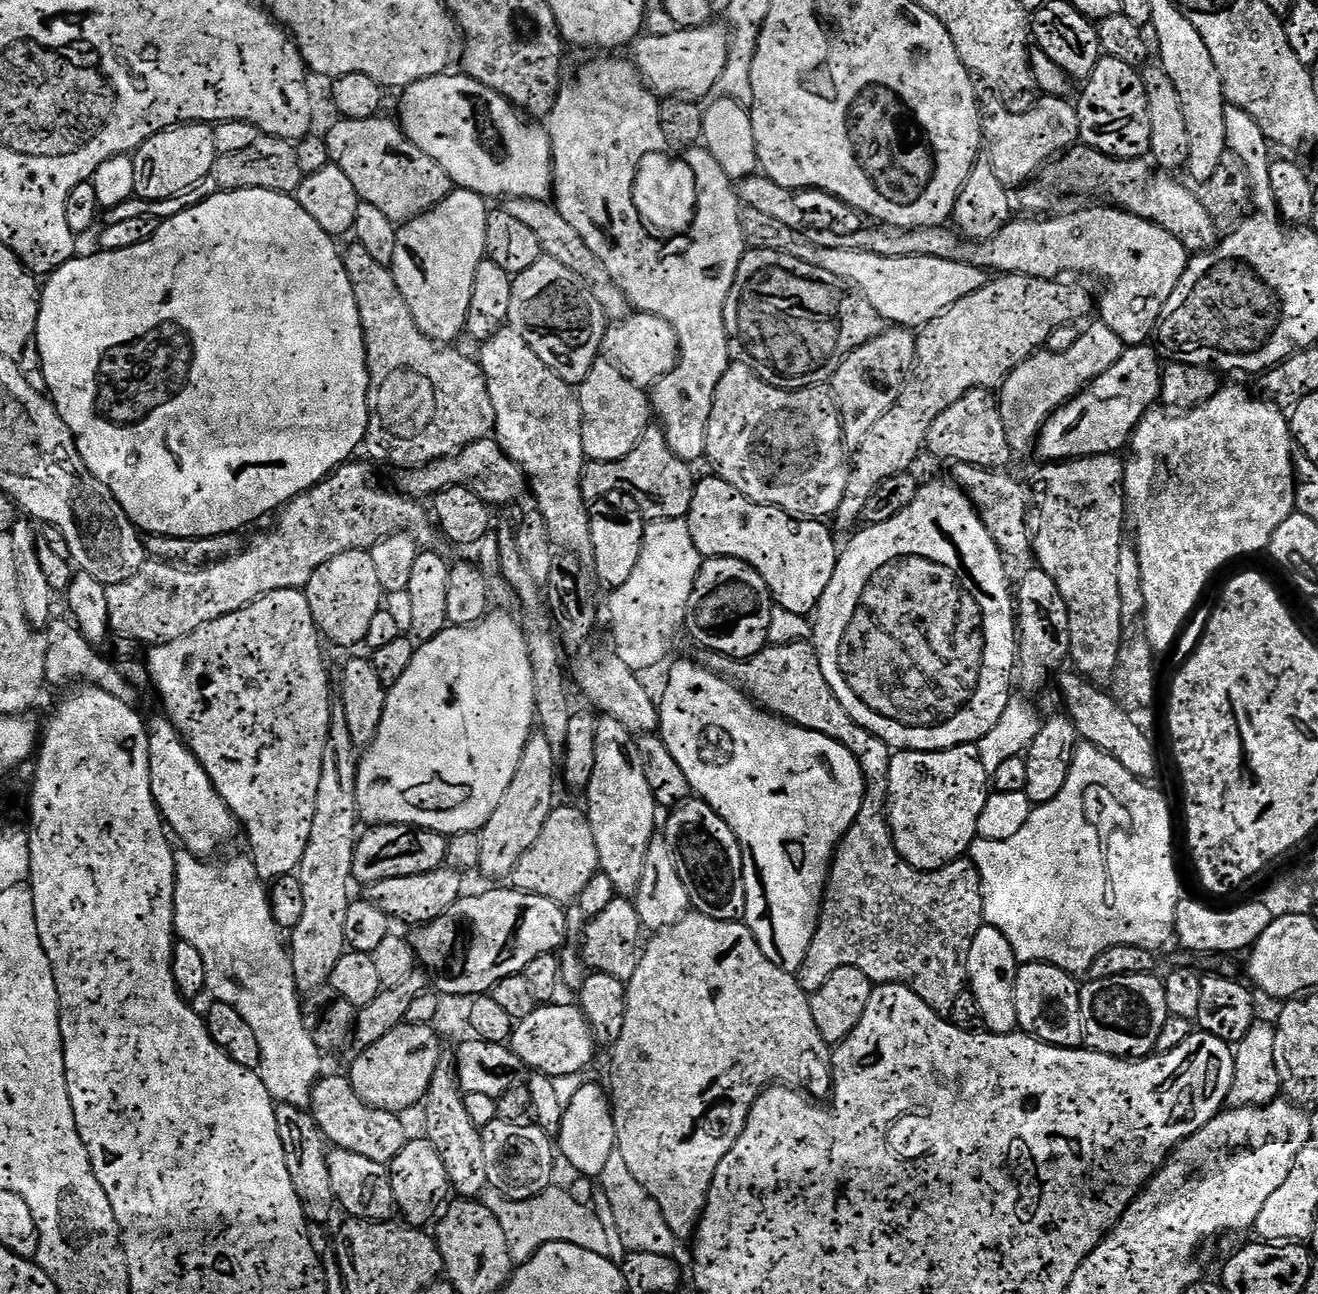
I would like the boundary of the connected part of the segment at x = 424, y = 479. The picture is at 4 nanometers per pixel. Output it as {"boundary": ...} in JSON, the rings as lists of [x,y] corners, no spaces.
{"boundary":[[[494,438],[475,440],[467,444],[457,456],[447,456],[445,460],[399,473],[395,487],[405,496],[413,498],[431,497],[444,488],[453,488],[455,484],[474,490],[489,506],[512,504],[526,496],[526,477],[514,461],[500,449],[500,443]]]}

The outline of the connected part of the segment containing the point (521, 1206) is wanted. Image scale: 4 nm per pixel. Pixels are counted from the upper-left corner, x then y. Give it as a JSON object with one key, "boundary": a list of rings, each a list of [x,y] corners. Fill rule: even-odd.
{"boundary":[[[553,1186],[533,1200],[508,1200],[495,1190],[485,1191],[482,1203],[498,1218],[498,1222],[508,1233],[512,1255],[517,1261],[528,1260],[543,1244],[566,1242],[574,1246],[582,1246],[599,1256],[608,1256],[612,1244],[608,1241],[609,1225],[604,1225],[591,1211],[589,1205],[581,1203],[568,1192],[559,1192]]]}

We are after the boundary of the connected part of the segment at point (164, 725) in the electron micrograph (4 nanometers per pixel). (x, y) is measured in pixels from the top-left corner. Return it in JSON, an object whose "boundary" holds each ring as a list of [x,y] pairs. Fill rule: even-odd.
{"boundary":[[[149,715],[146,720],[150,742],[150,786],[154,802],[171,835],[184,843],[181,845],[201,857],[215,857],[215,852],[223,844],[230,843],[236,832],[238,836],[236,816],[218,794],[214,782],[210,782],[196,755],[188,749],[188,743],[182,739],[180,731],[171,724],[167,715],[159,715]]]}

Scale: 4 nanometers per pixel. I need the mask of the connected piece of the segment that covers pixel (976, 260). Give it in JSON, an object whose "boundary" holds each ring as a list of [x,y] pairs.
{"boundary":[[[1115,206],[1107,207],[1080,208],[1077,212],[1068,212],[1065,216],[1052,216],[1049,220],[1042,220],[1046,218],[1032,218],[1036,220],[1012,218],[1002,226],[1002,230],[998,230],[996,236],[983,242],[960,244],[961,237],[948,226],[907,230],[872,226],[876,228],[864,228],[860,233],[856,232],[854,244],[861,252],[873,252],[883,256],[933,256],[943,260],[962,260],[965,264],[972,264],[976,268],[985,270],[991,269],[990,267],[997,268],[995,270],[997,273],[1013,276],[1033,276],[1047,280],[1059,277],[1061,274],[1097,276],[1098,279],[1104,280],[1105,286],[1108,287],[1101,296],[1100,293],[1098,296],[1099,319],[1120,336],[1125,346],[1140,346],[1147,341],[1144,339],[1147,338],[1148,331],[1151,328],[1153,331],[1157,327],[1170,294],[1174,294],[1174,286],[1178,286],[1182,278],[1186,263],[1186,249],[1182,242],[1178,242],[1178,238],[1174,238],[1157,224],[1131,216],[1129,212]]]}

